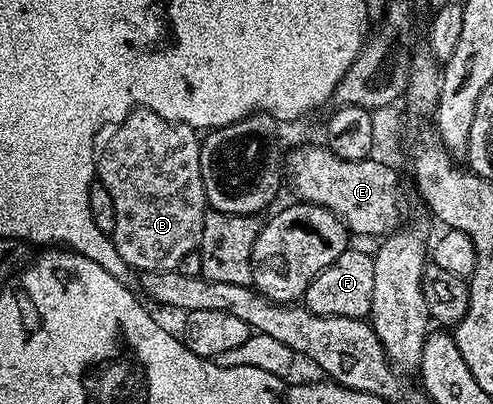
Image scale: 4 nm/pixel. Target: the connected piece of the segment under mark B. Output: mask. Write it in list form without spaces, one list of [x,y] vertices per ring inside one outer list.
[[[149,107],[135,109],[129,117],[113,128],[106,148],[96,155],[97,182],[108,189],[116,205],[116,225],[112,238],[120,257],[138,273],[147,271],[173,271],[187,253],[199,250],[208,210],[206,190],[202,180],[199,132],[186,123],[173,123]]]

